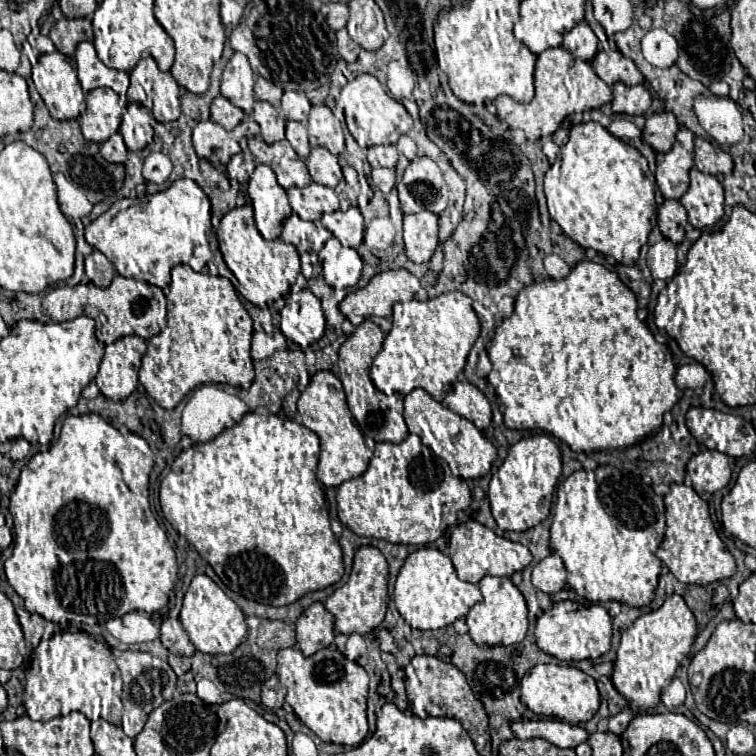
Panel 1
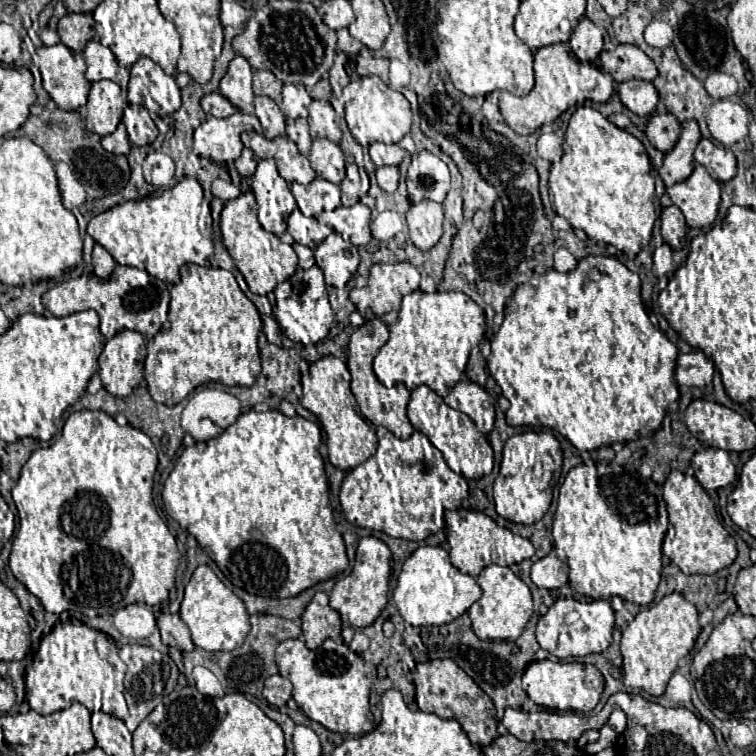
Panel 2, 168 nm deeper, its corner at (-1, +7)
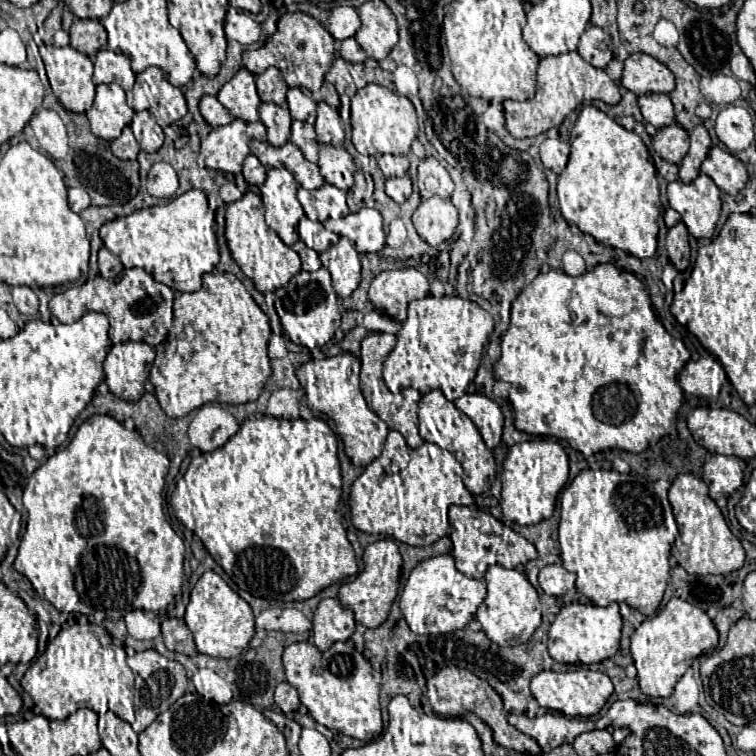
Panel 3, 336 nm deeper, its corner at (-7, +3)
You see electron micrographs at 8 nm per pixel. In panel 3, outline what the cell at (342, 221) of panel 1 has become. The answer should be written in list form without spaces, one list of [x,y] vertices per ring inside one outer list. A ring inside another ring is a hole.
[[[361,208],[355,214],[339,218],[333,222],[331,230],[349,238],[359,254],[379,252],[387,240],[383,232],[383,216],[375,208]]]

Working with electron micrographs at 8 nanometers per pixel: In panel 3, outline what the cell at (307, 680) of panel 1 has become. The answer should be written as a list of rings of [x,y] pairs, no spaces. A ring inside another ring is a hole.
[[[299,642],[291,644],[283,652],[283,666],[285,666],[285,676],[287,682],[299,692],[301,704],[307,706],[309,714],[323,726],[331,730],[339,730],[351,738],[359,740],[375,740],[383,732],[383,722],[381,722],[381,710],[379,710],[379,684],[381,684],[381,674],[375,672],[369,664],[369,660],[357,652],[353,646],[347,646],[345,642],[337,642],[331,646],[327,652],[321,652],[315,644],[311,642]]]

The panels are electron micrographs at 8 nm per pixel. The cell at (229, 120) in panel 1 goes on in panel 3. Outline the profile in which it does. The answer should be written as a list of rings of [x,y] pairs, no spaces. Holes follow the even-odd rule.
[[[203,96],[201,104],[199,104],[199,112],[205,118],[205,122],[209,126],[213,126],[213,128],[225,126],[225,124],[229,124],[233,120],[229,110],[215,96]]]

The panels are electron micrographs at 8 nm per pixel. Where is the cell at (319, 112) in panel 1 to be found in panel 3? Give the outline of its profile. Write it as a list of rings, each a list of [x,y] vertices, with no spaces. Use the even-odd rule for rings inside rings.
[[[325,102],[317,104],[317,122],[315,122],[315,132],[317,132],[317,142],[323,144],[333,144],[341,146],[345,132],[343,132],[343,122],[335,106],[329,106]]]

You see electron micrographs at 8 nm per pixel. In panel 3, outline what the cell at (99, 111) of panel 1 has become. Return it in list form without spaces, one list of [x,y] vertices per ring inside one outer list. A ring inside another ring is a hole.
[[[99,84],[97,96],[87,112],[91,132],[103,140],[115,140],[131,122],[133,108],[127,106],[125,92],[119,84]]]

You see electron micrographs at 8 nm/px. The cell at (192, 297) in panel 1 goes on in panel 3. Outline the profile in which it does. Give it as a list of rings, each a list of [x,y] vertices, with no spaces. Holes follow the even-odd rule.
[[[229,272],[225,274],[205,274],[203,286],[197,292],[175,294],[173,304],[173,326],[165,342],[161,342],[155,352],[155,364],[151,368],[149,380],[155,386],[155,396],[163,412],[171,418],[183,418],[191,410],[219,402],[219,404],[245,404],[255,402],[271,376],[271,364],[267,358],[267,340],[271,336],[271,326],[267,314],[255,304],[251,294],[245,290],[241,280]],[[185,328],[193,330],[193,338],[183,338]]]

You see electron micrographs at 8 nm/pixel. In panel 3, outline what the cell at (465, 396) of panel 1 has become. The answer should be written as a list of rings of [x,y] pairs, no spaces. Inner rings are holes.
[[[465,394],[459,400],[455,400],[455,406],[475,422],[489,450],[499,446],[503,430],[503,414],[497,402],[489,400],[483,394]]]

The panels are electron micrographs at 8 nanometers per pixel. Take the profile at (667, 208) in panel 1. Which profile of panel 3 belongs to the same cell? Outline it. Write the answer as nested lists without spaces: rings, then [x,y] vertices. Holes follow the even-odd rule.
[[[679,222],[675,228],[671,228],[669,230],[669,234],[667,234],[667,242],[665,242],[665,246],[667,246],[667,254],[669,254],[669,262],[679,270],[679,272],[683,272],[683,270],[687,270],[687,266],[689,266],[689,232],[687,232],[687,228],[685,228],[685,224],[683,222]]]

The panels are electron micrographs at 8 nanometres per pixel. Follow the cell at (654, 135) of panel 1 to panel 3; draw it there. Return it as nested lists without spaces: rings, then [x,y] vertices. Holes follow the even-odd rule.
[[[679,124],[665,126],[655,134],[653,148],[667,164],[679,164],[689,150],[689,134]]]

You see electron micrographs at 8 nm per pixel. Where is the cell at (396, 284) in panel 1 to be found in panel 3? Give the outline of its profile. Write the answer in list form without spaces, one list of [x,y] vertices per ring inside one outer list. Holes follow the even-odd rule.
[[[417,268],[389,270],[375,276],[369,288],[369,300],[387,316],[403,322],[407,318],[407,304],[429,294],[429,280]]]

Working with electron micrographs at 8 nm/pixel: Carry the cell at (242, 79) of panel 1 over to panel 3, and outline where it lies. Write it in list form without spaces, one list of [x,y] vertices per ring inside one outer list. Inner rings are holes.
[[[241,68],[217,94],[217,100],[229,110],[233,118],[247,124],[259,122],[259,96],[255,90],[255,76]]]

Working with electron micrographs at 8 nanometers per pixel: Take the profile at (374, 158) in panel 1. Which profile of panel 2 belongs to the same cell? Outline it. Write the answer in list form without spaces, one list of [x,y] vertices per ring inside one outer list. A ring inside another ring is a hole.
[[[375,142],[369,148],[369,156],[375,162],[375,166],[383,166],[383,164],[389,164],[389,166],[395,164],[395,166],[399,166],[401,160],[403,160],[403,156],[405,156],[405,150],[401,150],[397,144]]]

